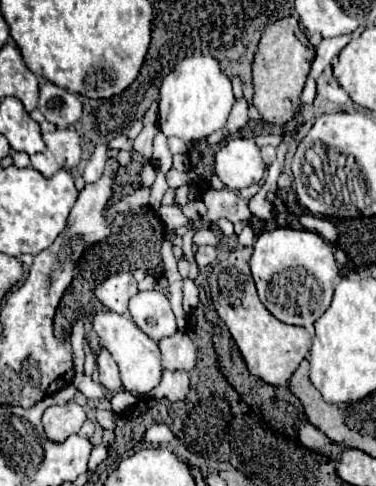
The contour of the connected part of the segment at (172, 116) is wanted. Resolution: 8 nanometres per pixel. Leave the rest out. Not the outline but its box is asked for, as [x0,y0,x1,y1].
[160,55,234,141]

